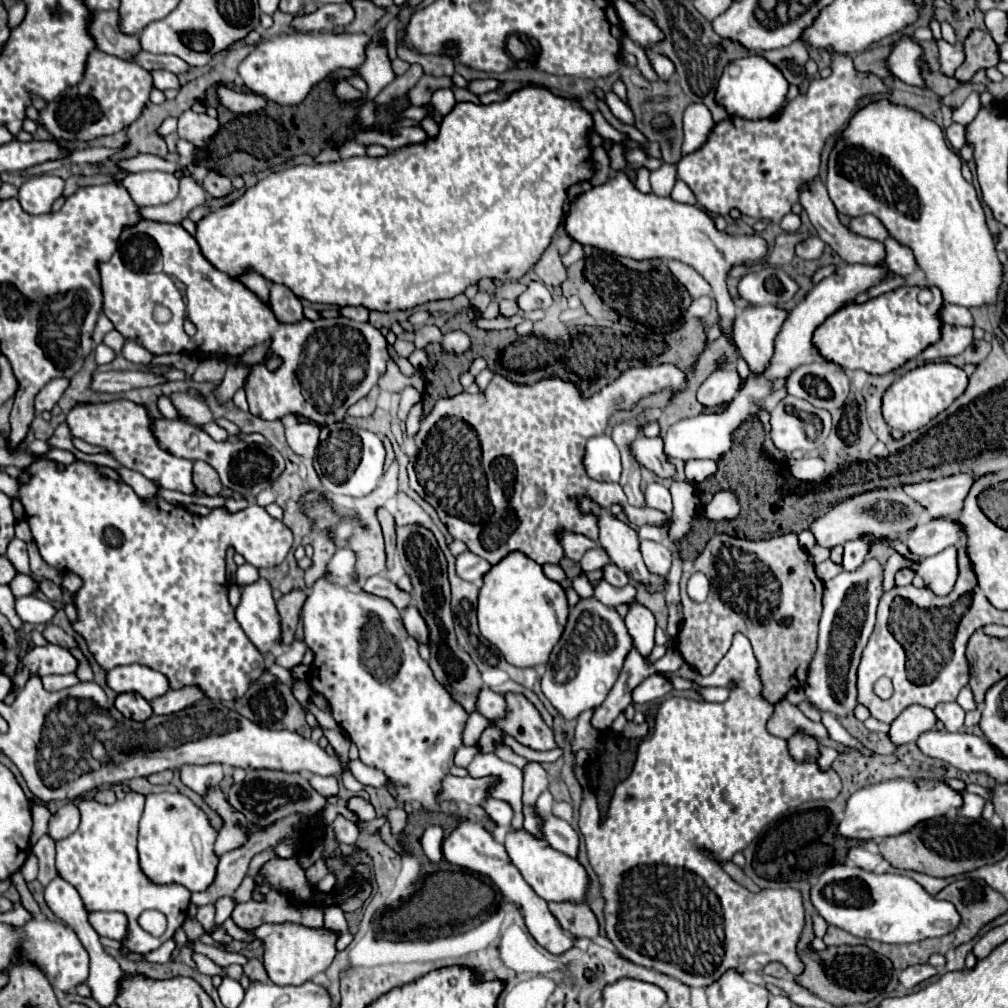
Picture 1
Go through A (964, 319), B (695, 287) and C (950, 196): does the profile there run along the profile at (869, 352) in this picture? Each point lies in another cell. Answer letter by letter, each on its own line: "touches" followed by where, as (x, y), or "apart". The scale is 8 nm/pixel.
A: touches (938, 313)
B: apart
C: touches (940, 291)

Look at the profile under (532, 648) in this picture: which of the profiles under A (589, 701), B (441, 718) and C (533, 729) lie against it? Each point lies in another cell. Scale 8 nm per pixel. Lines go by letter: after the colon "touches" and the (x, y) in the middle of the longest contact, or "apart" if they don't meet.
A: touches (560, 637)
B: apart
C: apart

